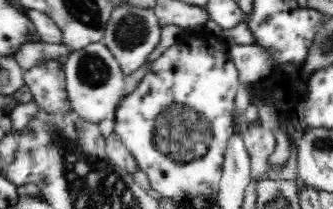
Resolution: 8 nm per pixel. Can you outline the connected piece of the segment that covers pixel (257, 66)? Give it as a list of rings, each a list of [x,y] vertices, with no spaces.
[[[237,44],[230,47],[230,57],[238,71],[239,90],[235,96],[235,111],[240,119],[245,119],[245,111],[250,104],[247,87],[271,74],[275,61],[265,49],[257,45]]]

